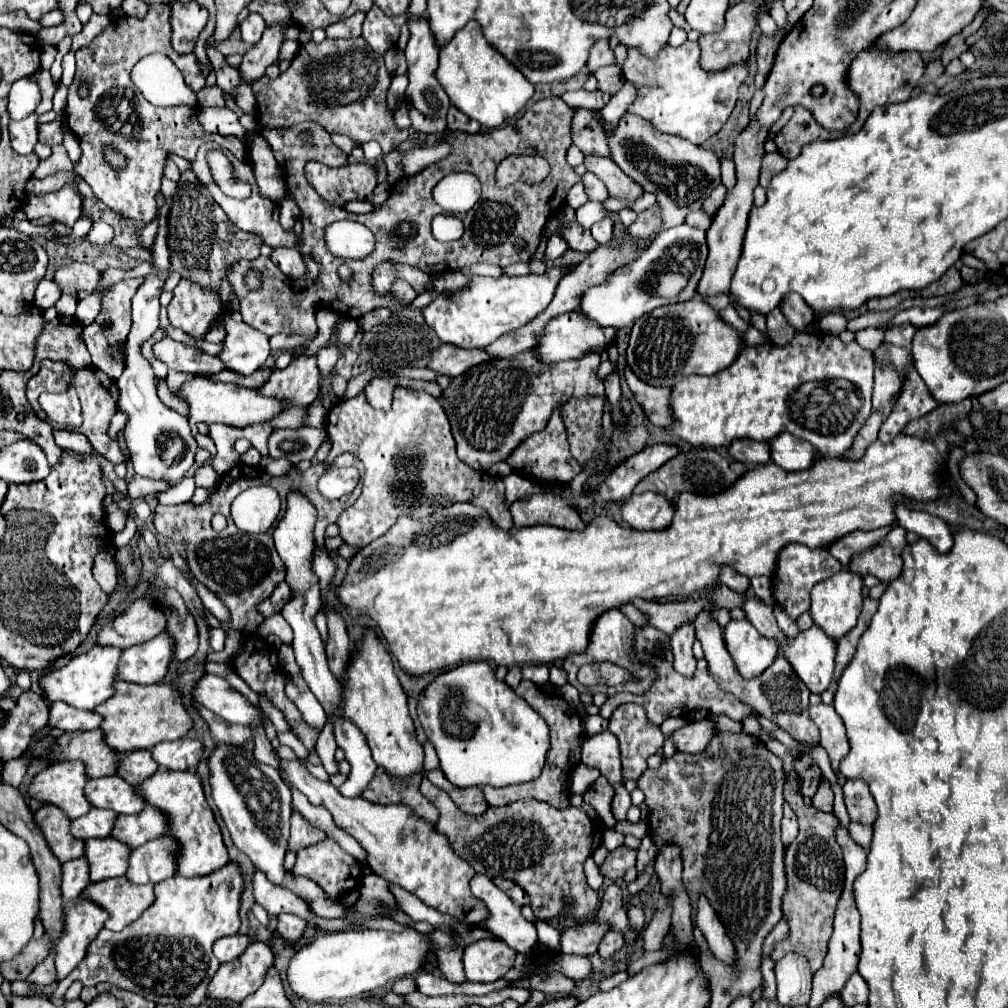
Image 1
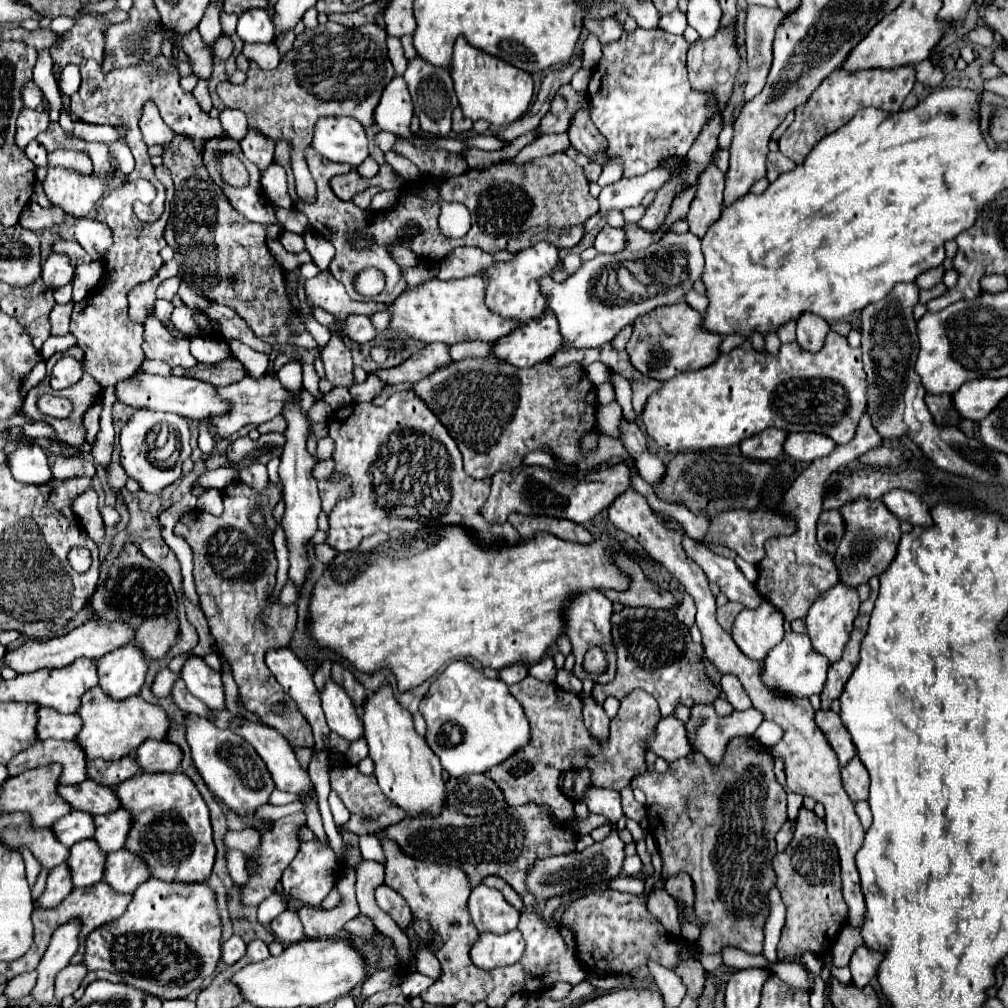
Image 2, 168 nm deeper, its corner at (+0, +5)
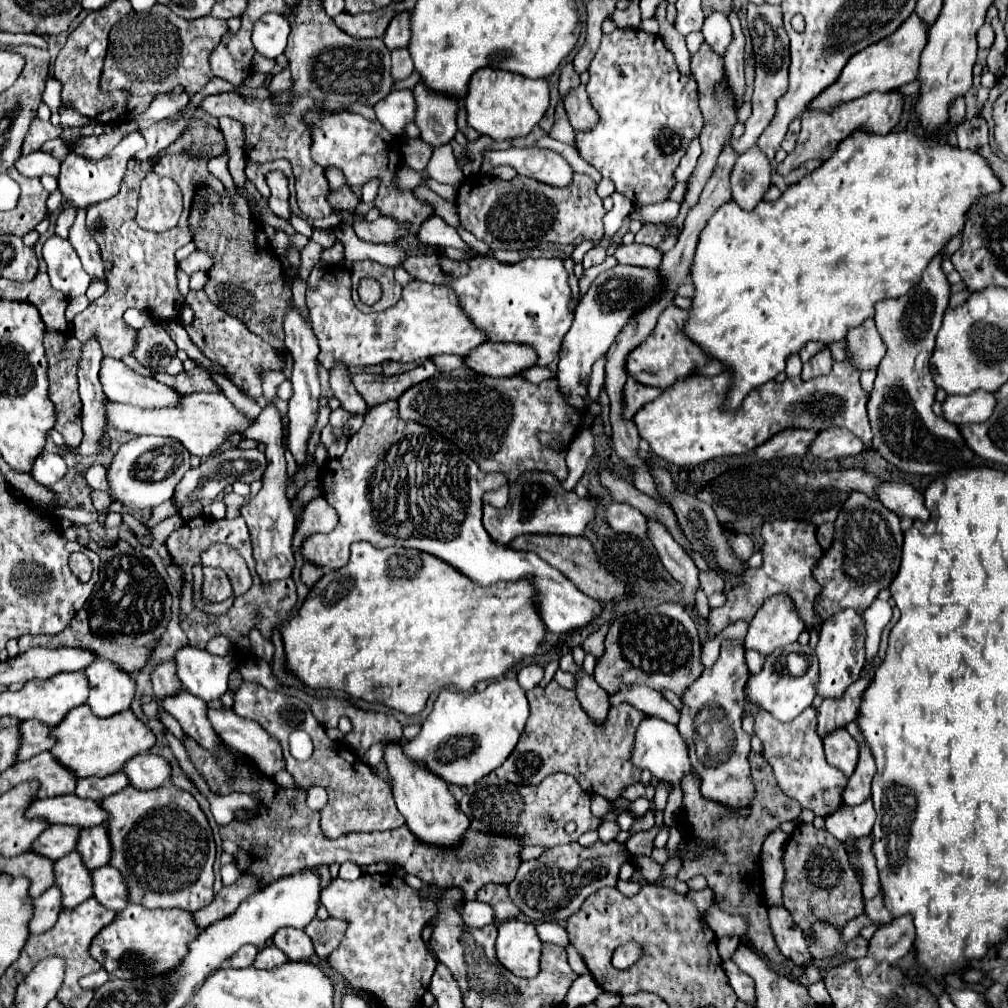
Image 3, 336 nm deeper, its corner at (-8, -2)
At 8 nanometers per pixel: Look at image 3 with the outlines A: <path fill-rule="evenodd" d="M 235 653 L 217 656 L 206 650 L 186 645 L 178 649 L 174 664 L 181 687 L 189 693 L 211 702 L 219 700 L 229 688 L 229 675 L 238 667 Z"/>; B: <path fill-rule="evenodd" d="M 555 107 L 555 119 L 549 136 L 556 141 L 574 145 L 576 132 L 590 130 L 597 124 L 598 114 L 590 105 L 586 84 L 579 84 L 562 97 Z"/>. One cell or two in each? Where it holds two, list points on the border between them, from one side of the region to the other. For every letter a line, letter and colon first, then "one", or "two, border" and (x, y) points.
A: one
B: two, border (561, 99), (561, 105), (568, 121), (576, 131)

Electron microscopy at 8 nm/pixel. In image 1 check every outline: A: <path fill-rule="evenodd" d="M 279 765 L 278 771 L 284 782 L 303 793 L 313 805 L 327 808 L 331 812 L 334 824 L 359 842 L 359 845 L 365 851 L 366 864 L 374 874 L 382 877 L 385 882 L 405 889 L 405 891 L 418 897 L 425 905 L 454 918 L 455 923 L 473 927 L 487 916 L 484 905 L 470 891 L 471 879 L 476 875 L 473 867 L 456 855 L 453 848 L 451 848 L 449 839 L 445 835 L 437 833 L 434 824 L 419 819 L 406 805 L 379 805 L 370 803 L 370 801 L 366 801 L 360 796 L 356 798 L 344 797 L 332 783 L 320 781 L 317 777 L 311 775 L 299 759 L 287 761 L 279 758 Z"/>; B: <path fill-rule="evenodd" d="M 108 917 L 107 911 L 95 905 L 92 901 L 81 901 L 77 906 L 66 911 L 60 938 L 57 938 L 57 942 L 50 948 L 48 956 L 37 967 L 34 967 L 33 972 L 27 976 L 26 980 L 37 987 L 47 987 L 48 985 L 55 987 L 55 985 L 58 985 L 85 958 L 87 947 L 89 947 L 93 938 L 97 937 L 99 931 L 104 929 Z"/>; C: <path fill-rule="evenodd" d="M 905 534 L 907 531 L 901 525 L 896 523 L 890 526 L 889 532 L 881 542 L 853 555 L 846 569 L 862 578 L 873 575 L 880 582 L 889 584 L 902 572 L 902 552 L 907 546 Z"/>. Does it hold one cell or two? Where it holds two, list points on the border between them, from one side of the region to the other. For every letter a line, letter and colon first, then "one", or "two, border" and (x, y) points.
A: one
B: two, border (53, 946), (53, 965), (55, 970), (53, 982), (55, 984)
C: one

